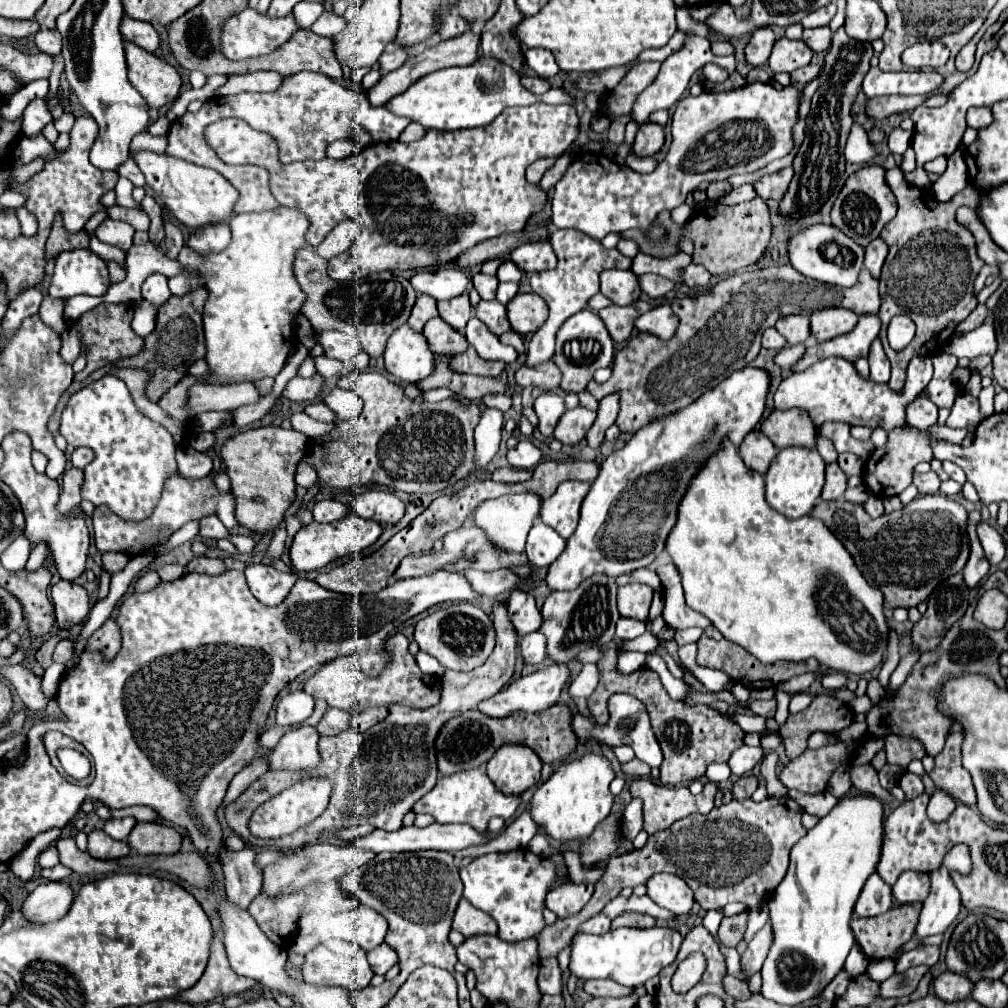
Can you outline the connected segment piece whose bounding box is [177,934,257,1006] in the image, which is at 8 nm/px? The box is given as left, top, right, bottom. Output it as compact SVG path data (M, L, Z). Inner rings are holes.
M215 934L211 940L209 962L207 962L203 976L199 978L199 982L193 988L181 992L177 996L177 1000L197 1006L203 1002L211 1002L215 998L227 998L231 994L249 992L255 986L257 986L257 980L249 980L231 970L227 956L225 956L225 948L221 946L219 936Z

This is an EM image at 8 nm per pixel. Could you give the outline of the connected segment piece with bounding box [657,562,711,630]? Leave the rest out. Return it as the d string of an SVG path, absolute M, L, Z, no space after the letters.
M673 562L657 566L657 576L661 578L661 586L663 586L663 598L665 598L663 620L667 622L667 626L671 626L673 630L683 630L691 626L699 626L699 628L711 626L709 618L687 606L683 596L681 576Z

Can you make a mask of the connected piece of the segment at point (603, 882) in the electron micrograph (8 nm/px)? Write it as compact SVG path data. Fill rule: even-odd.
M765 798L763 802L731 800L721 808L713 808L707 816L687 816L677 820L671 828L649 836L649 842L643 850L633 850L629 854L611 858L603 878L595 884L593 898L585 904L585 908L577 916L557 918L555 924L545 926L541 934L537 934L539 958L555 958L563 948L571 944L579 924L599 914L605 904L621 892L621 888L647 884L651 874L659 872L681 876L693 890L695 900L705 910L719 910L729 902L745 902L747 906L761 904L765 896L769 898L783 880L793 844L807 834L801 824L803 812L805 810L791 798Z

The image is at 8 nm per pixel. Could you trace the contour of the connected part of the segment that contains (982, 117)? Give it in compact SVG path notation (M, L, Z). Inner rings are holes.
M969 108L967 112L967 124L975 130L979 128L987 128L993 122L991 110L989 108Z

